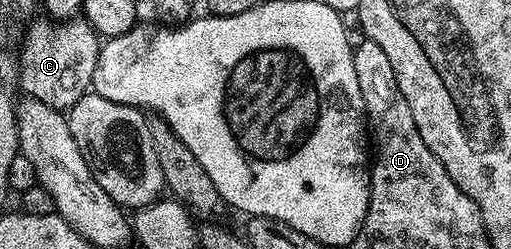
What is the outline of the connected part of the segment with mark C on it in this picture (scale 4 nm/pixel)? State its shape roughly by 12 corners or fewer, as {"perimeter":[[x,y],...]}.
{"perimeter":[[77,16],[33,21],[18,46],[27,97],[67,112],[102,42]]}

